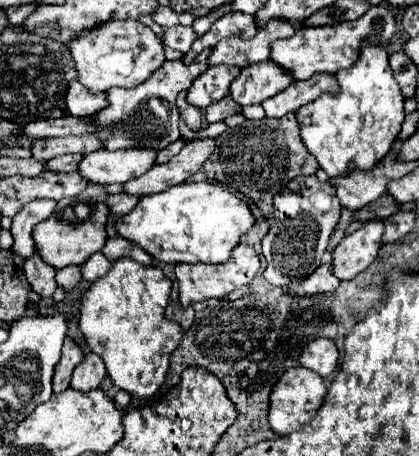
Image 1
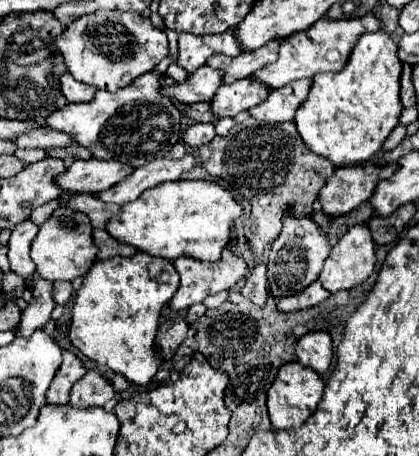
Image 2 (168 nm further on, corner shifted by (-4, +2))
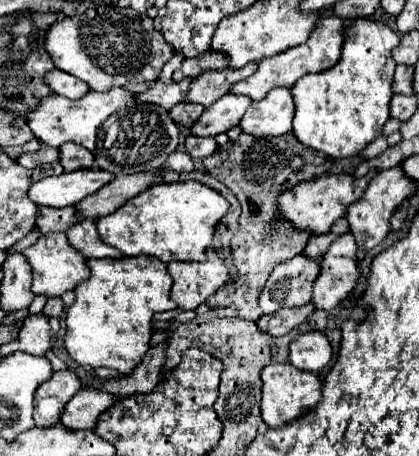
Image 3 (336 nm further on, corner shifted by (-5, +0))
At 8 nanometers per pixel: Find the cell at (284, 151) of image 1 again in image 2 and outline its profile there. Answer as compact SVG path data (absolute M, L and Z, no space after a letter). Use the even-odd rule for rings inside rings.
M254 118L236 124L228 136L216 136L210 144L200 146L200 162L214 178L226 180L238 194L242 194L252 208L244 222L244 234L254 252L254 270L240 294L256 306L264 306L268 298L264 264L266 246L280 236L284 216L306 218L312 214L320 188L336 168L332 162L312 154L312 150L304 146L294 122L256 126Z

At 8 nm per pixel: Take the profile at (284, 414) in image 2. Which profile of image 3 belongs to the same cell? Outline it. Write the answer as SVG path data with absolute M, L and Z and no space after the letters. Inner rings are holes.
M269 364L261 372L263 380L263 400L261 400L261 416L269 428L279 428L305 416L311 412L315 404L321 400L321 380L313 372L301 372L293 368L293 364Z

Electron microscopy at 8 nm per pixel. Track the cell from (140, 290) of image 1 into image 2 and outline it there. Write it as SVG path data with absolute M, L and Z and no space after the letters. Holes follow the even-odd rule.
M136 252L130 258L116 256L110 260L96 260L82 278L82 288L74 300L68 334L72 346L98 366L106 366L138 386L148 386L160 368L154 346L160 314L176 290L178 272L168 260L148 256L146 252ZM154 260L164 262L164 282L150 278L148 266Z

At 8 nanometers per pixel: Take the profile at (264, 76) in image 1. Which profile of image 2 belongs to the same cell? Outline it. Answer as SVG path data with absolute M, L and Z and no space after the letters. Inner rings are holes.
M244 78L240 82L234 82L232 86L220 86L210 102L212 114L216 118L234 118L242 110L248 110L250 106L256 106L268 98L270 90L264 90L258 82L252 82L250 78Z

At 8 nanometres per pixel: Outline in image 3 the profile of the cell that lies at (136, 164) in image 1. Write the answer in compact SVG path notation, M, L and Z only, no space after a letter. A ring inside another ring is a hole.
M81 168L75 172L63 172L59 176L43 178L29 188L29 198L37 206L75 206L85 196L97 192L109 184L115 176L99 168Z

